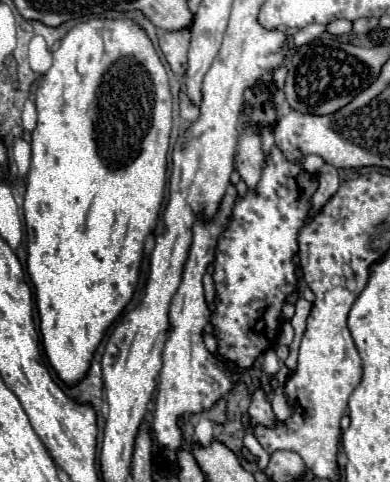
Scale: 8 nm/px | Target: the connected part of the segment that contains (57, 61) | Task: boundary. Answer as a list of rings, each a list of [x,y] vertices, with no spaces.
[[[91,19],[91,21],[75,25],[61,39],[59,47],[53,53],[53,65],[43,75],[41,85],[37,89],[35,105],[37,105],[39,119],[37,119],[35,131],[31,133],[33,159],[31,159],[31,169],[27,175],[27,191],[25,191],[23,205],[27,246],[26,268],[31,277],[31,283],[35,287],[35,301],[37,301],[37,311],[39,311],[39,327],[41,327],[45,355],[51,367],[55,369],[55,373],[59,375],[59,379],[65,385],[73,387],[85,379],[95,349],[99,347],[111,323],[121,315],[125,305],[131,301],[137,279],[139,279],[143,243],[147,235],[153,233],[157,219],[159,219],[161,203],[165,197],[165,183],[167,183],[165,171],[167,171],[167,151],[169,151],[169,133],[171,133],[171,91],[169,91],[165,67],[161,65],[161,59],[155,53],[153,43],[149,41],[147,33],[141,27],[133,25],[129,19],[115,19],[115,21]]]

